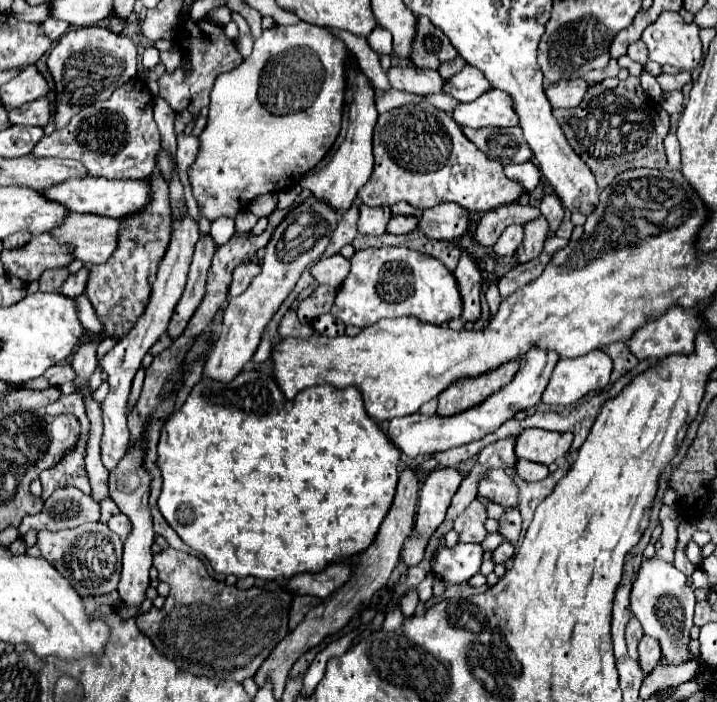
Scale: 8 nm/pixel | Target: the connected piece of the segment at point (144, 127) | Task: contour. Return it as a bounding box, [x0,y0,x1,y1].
[35,79,161,179]

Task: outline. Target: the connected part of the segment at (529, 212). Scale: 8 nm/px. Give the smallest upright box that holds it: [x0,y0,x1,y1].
[473,203,541,247]

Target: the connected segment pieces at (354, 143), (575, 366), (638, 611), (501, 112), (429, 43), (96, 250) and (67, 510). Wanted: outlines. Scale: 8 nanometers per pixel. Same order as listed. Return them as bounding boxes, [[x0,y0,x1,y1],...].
[[299,59,377,211],[541,351,611,405],[629,555,695,665],[453,89,517,127],[411,15,457,69],[49,213,119,265],[21,487,101,537]]

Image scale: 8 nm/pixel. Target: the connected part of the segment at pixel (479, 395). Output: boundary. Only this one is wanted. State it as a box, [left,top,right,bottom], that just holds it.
[439,359,521,415]

